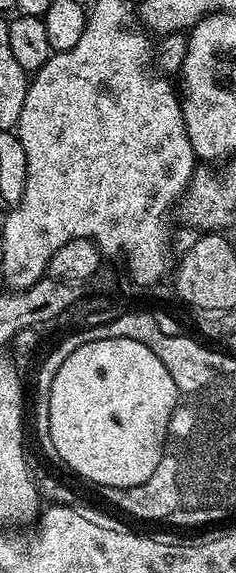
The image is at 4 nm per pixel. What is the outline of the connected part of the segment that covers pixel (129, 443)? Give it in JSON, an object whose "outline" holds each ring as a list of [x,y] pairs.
{"outline":[[[125,338],[82,344],[82,348],[74,348],[74,352],[63,355],[59,361],[60,367],[57,365],[53,369],[52,382],[46,387],[46,396],[50,400],[48,432],[55,456],[96,488],[104,482],[128,486],[128,482],[148,478],[152,466],[156,466],[156,458],[160,458],[160,442],[173,425],[180,397],[180,389],[174,384],[170,372],[166,372],[166,364],[162,364],[146,344]]]}

